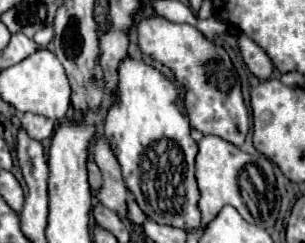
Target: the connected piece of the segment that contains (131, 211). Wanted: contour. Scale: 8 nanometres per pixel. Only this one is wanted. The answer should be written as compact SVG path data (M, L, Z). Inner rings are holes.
M128 198L128 202L126 202L126 206L128 206L128 212L126 212L126 216L134 222L134 224L138 224L140 226L140 222L144 222L146 220L146 214L138 208L138 204L136 204L136 200L134 198Z

